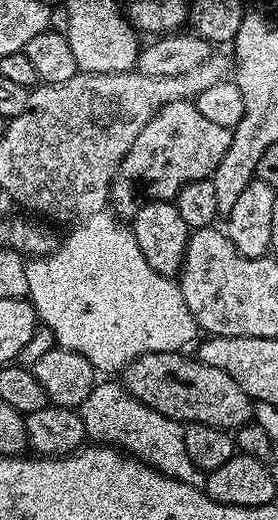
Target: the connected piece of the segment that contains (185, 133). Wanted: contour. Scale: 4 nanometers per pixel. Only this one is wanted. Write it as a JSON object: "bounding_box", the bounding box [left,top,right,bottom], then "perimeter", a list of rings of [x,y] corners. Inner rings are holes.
{"bounding_box":[110,101,231,220],"perimeter":[[[194,101],[170,102],[156,112],[149,124],[145,124],[141,136],[133,140],[133,148],[129,148],[123,157],[119,173],[111,183],[110,201],[114,213],[123,220],[134,219],[141,205],[138,186],[146,182],[151,182],[152,199],[171,200],[179,193],[179,189],[190,182],[210,179],[217,164],[225,160],[225,152],[229,152],[230,143],[231,130],[205,120]]]}

